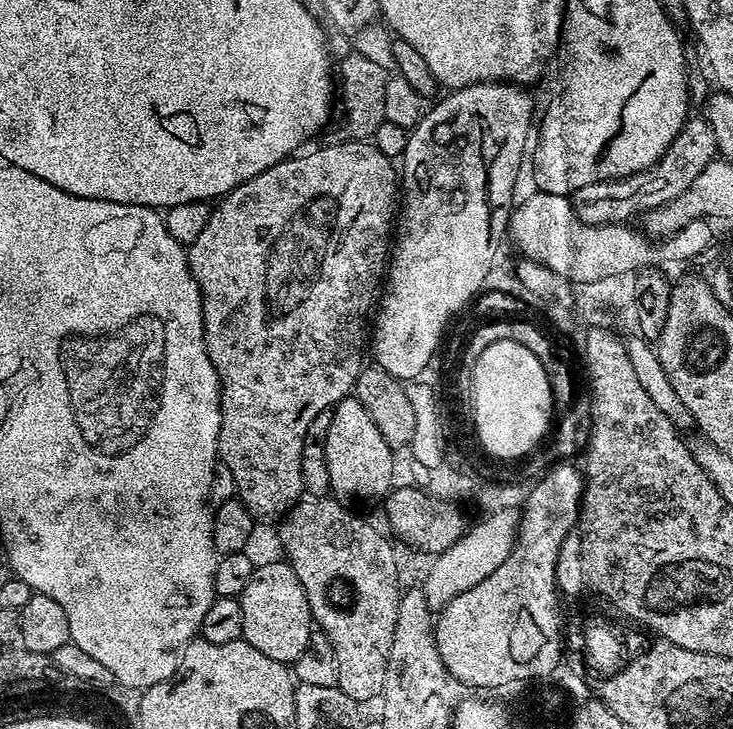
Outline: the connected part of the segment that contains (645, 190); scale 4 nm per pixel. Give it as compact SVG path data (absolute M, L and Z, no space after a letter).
M689 118L684 129L674 138L668 152L654 166L641 172L632 172L620 180L603 180L590 186L582 186L572 193L570 199L577 218L584 224L621 224L631 221L631 216L654 210L674 198L678 198L706 170L711 160L717 159L714 130L710 130L707 119Z

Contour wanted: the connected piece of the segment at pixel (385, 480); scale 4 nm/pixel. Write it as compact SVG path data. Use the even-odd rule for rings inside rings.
M349 394L331 409L330 430L326 430L326 466L330 469L332 492L341 501L376 500L388 495L393 487L392 456L394 449L378 434L366 406Z

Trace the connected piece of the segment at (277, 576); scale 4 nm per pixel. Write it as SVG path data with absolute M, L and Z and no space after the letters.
M283 559L266 566L256 566L246 590L238 597L242 606L242 639L254 650L291 665L306 650L314 631L310 602L298 574Z

